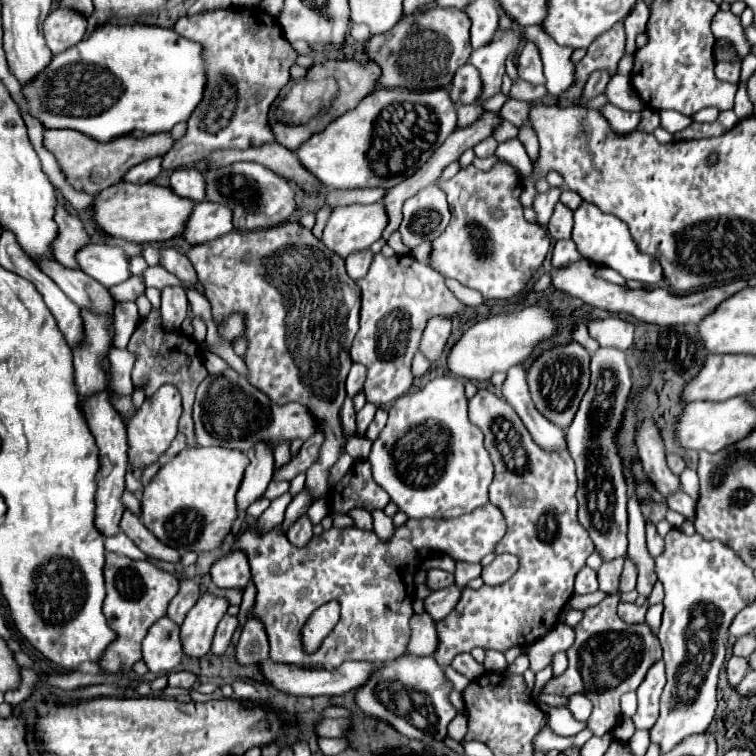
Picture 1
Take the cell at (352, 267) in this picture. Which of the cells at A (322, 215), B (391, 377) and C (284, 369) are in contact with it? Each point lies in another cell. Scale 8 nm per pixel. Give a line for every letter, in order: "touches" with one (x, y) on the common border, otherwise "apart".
A: apart
B: touches (368, 269)
C: touches (346, 271)

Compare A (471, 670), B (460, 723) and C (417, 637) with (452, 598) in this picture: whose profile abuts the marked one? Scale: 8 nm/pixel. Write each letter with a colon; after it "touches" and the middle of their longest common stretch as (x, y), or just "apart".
A: apart
B: apart
C: touches (430, 617)

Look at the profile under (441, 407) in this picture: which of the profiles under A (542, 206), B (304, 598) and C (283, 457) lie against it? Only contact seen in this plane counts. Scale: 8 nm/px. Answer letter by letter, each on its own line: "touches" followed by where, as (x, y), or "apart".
A: apart
B: touches (448, 518)
C: apart

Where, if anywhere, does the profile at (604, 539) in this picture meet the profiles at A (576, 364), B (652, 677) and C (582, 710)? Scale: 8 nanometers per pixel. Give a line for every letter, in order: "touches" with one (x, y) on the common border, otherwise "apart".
A: touches (584, 392)
B: apart
C: apart

